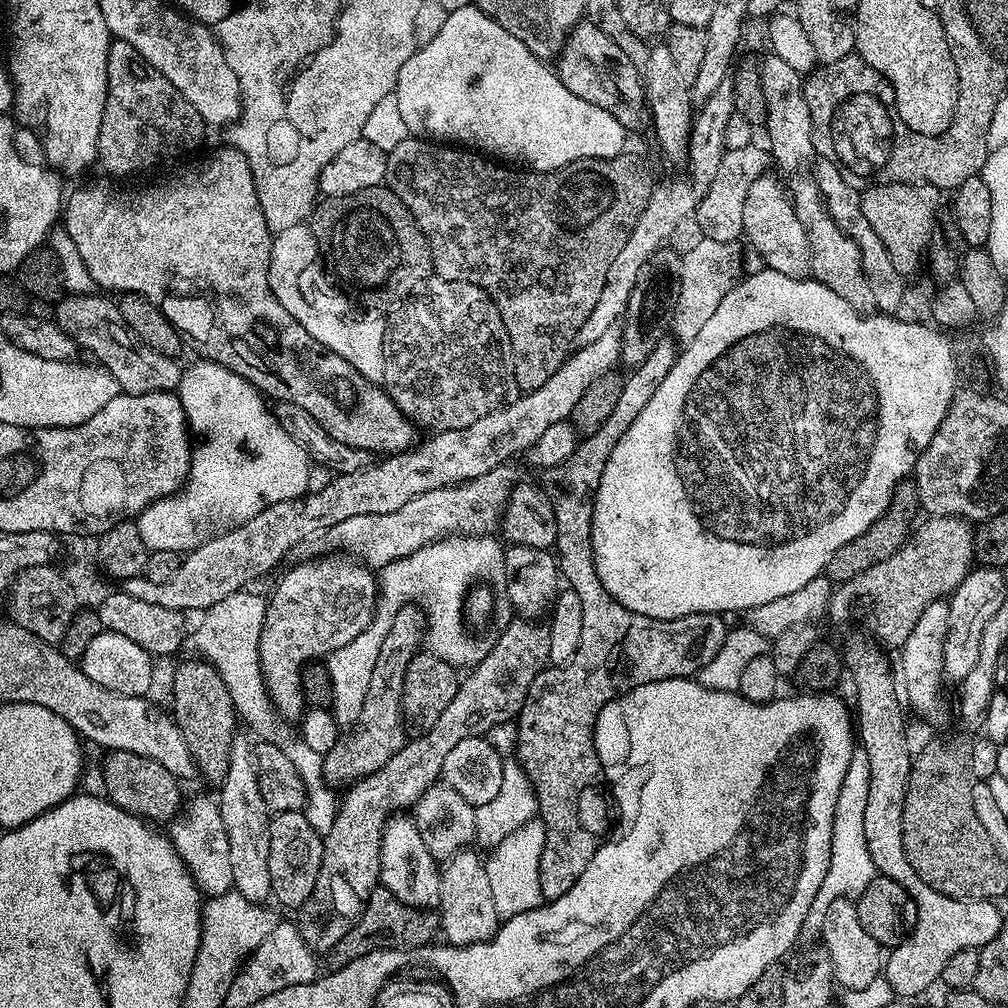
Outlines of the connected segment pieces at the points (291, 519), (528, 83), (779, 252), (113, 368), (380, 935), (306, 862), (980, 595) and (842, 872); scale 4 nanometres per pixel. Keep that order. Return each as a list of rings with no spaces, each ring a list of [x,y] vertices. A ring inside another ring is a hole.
[[[616,330],[608,331],[602,334],[594,342],[577,347],[575,351],[568,356],[561,365],[560,369],[546,379],[542,385],[532,391],[525,391],[517,395],[512,403],[478,418],[478,422],[470,422],[470,426],[465,428],[446,428],[437,431],[428,441],[417,443],[408,449],[407,452],[398,452],[388,454],[383,457],[384,460],[373,462],[366,468],[360,468],[356,472],[346,472],[337,475],[332,483],[327,484],[322,490],[317,492],[309,491],[307,494],[298,498],[290,498],[286,502],[278,502],[262,514],[254,514],[250,522],[239,524],[236,528],[231,528],[229,532],[222,532],[219,536],[212,537],[202,546],[198,546],[193,552],[187,553],[181,559],[178,571],[174,573],[174,578],[169,578],[167,582],[150,582],[142,576],[135,576],[129,580],[123,581],[122,590],[130,594],[130,598],[138,598],[141,602],[154,602],[158,606],[166,606],[170,610],[178,610],[185,614],[191,612],[199,613],[214,606],[216,602],[226,598],[227,595],[247,589],[251,580],[256,580],[259,576],[264,576],[267,572],[272,572],[284,560],[284,555],[291,548],[299,546],[303,540],[311,541],[319,537],[328,529],[338,526],[338,522],[346,522],[346,518],[355,518],[358,514],[390,514],[390,510],[398,510],[398,506],[406,506],[410,498],[418,494],[426,494],[430,490],[446,488],[450,484],[462,484],[466,480],[473,480],[490,470],[494,470],[499,464],[507,463],[513,459],[515,452],[527,453],[532,445],[542,438],[542,434],[550,426],[558,422],[568,420],[571,417],[574,406],[578,406],[578,398],[586,394],[586,389],[594,378],[607,376],[613,371],[612,368],[620,360],[620,338],[621,333]]]
[[[470,7],[449,12],[443,18],[445,20],[441,22],[440,29],[425,44],[423,41],[417,47],[415,54],[408,59],[406,66],[402,66],[402,70],[396,79],[394,94],[398,98],[398,110],[402,113],[402,122],[406,122],[406,130],[413,137],[431,138],[436,142],[463,146],[489,158],[495,158],[497,161],[511,162],[513,165],[523,166],[533,172],[549,172],[555,168],[566,166],[570,162],[578,162],[582,158],[614,158],[625,151],[624,136],[626,136],[626,130],[620,125],[618,118],[614,118],[614,114],[602,110],[602,106],[594,106],[590,102],[578,98],[578,94],[570,94],[570,90],[566,90],[566,86],[561,82],[559,75],[553,69],[551,72],[548,69],[551,67],[545,61],[539,60],[521,40],[514,38],[514,34],[510,34],[510,30],[502,27],[495,15],[489,14],[483,8]]]
[[[772,174],[758,177],[746,190],[742,222],[747,243],[762,254],[767,267],[795,280],[803,280],[811,273],[810,242],[806,242],[806,230],[802,230],[802,222],[798,222],[798,214],[787,187],[783,183],[779,184]]]
[[[104,294],[65,295],[55,305],[54,319],[57,326],[70,334],[70,338],[83,351],[85,348],[90,355],[97,356],[92,358],[115,378],[121,393],[133,396],[179,389],[181,361],[166,354],[158,354],[158,350],[150,350],[150,346],[140,343],[124,324],[119,303],[107,298],[112,299]]]
[[[378,886],[372,891],[372,896],[360,916],[360,921],[350,929],[346,938],[342,938],[342,942],[338,942],[338,946],[334,946],[332,951],[327,953],[327,967],[329,969],[341,968],[354,962],[354,958],[362,958],[362,954],[370,954],[379,948],[397,950],[426,948],[437,939],[439,932],[440,917],[435,911],[408,906],[406,902],[394,898],[390,890]]]
[[[303,811],[278,812],[270,819],[270,882],[272,896],[291,910],[299,910],[310,898],[314,882],[318,882],[318,870],[322,866],[322,837],[306,822]]]
[[[987,566],[973,567],[967,578],[953,590],[948,600],[948,629],[944,639],[943,675],[955,682],[963,682],[966,674],[974,670],[974,662],[978,662],[978,650],[982,646],[982,632],[994,614],[998,614],[998,606],[1006,599],[1004,592],[1005,573],[998,568]]]
[[[863,754],[853,755],[848,764],[848,773],[840,793],[836,799],[836,813],[832,823],[832,845],[830,846],[830,866],[826,870],[826,878],[822,878],[822,886],[818,886],[818,894],[814,894],[814,902],[808,911],[807,927],[818,930],[822,926],[824,916],[830,906],[841,898],[855,898],[870,886],[870,882],[878,874],[874,862],[870,858],[870,850],[866,850],[866,834],[864,833],[864,811],[866,796],[870,790],[870,766]]]

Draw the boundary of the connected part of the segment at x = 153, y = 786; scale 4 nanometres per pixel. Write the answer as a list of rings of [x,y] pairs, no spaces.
[[[109,751],[102,763],[102,775],[108,791],[107,799],[130,814],[140,816],[149,822],[156,820],[171,821],[181,811],[181,781],[176,779],[162,762],[154,762],[154,758],[142,758],[142,754]]]

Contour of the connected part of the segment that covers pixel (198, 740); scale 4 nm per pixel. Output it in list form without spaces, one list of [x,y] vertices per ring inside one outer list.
[[[184,658],[172,676],[171,715],[180,725],[180,732],[186,738],[186,746],[194,758],[199,775],[205,776],[213,786],[226,778],[230,766],[232,741],[237,739],[238,717],[227,692],[226,683],[219,676],[214,665],[201,658]]]

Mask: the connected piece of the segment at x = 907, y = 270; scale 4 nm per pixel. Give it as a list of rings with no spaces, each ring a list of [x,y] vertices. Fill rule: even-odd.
[[[874,184],[863,189],[860,197],[862,214],[866,214],[866,222],[874,226],[874,234],[882,238],[882,246],[886,246],[894,266],[905,278],[912,278],[912,275],[922,268],[922,261],[925,259],[928,243],[938,219],[936,207],[940,204],[940,196],[941,189],[932,184]]]

